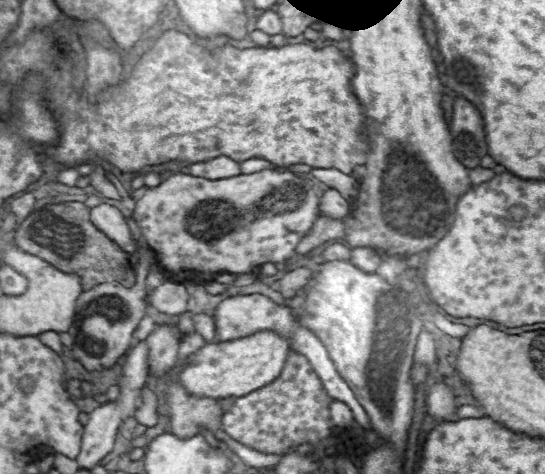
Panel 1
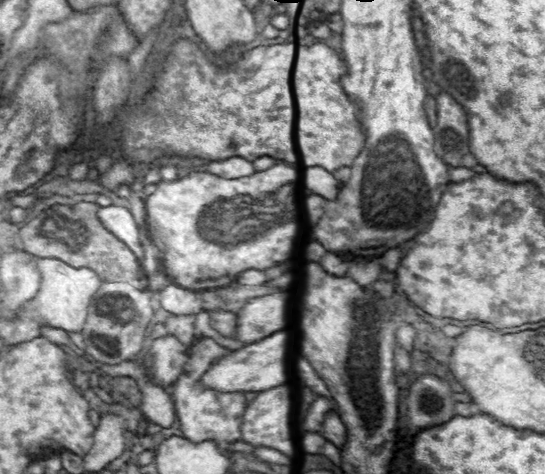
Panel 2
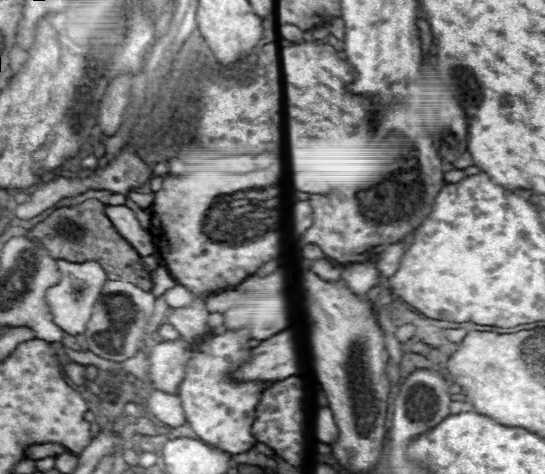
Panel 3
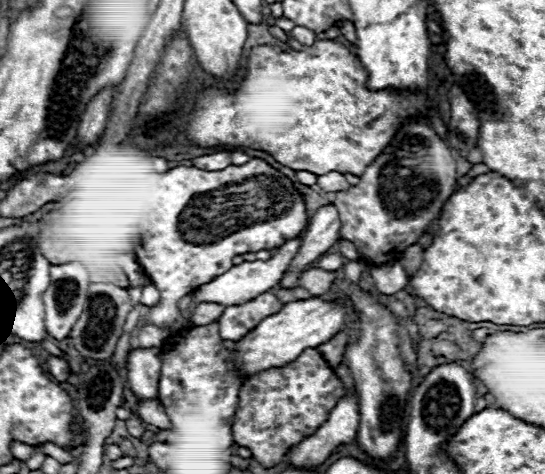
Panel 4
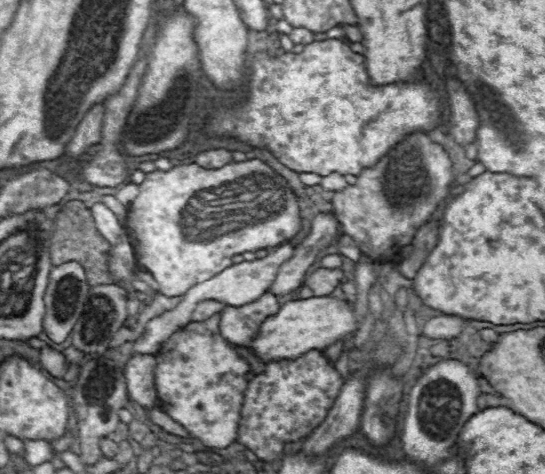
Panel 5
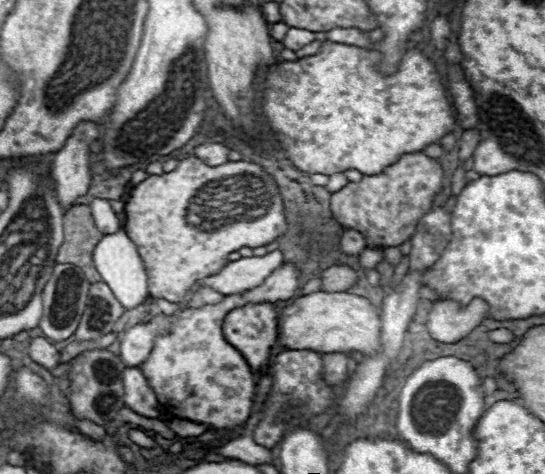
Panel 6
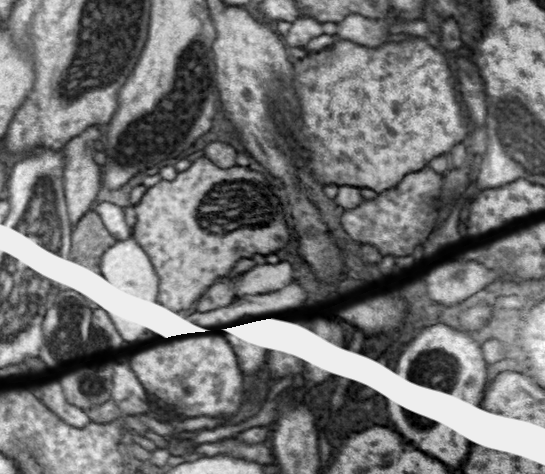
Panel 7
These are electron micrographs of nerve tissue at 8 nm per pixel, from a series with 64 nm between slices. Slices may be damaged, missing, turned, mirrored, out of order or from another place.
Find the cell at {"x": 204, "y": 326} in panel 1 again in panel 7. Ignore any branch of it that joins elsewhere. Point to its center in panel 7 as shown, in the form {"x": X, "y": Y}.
{"x": 220, "y": 295}

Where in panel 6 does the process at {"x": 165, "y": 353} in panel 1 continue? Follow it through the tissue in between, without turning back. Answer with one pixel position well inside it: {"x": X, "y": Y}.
{"x": 139, "y": 397}

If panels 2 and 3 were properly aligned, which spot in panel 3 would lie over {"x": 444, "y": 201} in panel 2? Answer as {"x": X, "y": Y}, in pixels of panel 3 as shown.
{"x": 443, "y": 202}

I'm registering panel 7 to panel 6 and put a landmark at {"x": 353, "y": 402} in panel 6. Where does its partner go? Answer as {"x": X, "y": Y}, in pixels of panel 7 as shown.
{"x": 345, "y": 393}

